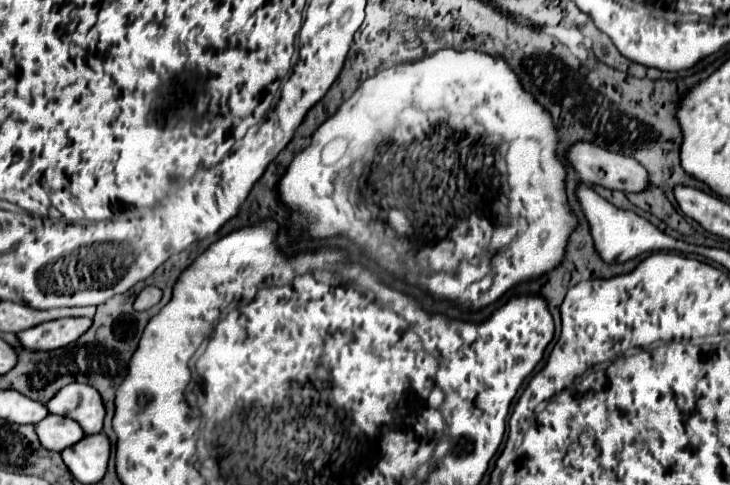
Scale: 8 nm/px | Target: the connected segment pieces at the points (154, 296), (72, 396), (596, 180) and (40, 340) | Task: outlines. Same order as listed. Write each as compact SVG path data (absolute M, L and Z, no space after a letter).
M146 286L134 300L134 310L148 310L150 306L154 306L158 300L162 298L160 288L156 286Z
M78 382L60 388L60 392L46 402L46 408L50 414L62 414L76 420L84 434L100 432L106 414L100 394L92 386Z
M578 140L576 144L572 144L566 150L566 160L568 164L576 170L576 174L580 176L582 182L586 184L598 184L604 188L612 188L612 190L622 190L622 192L640 192L648 186L648 172L644 166L640 166L634 158L618 154L618 152L610 152L594 142L586 142L586 140Z
M60 318L22 330L16 334L16 338L22 344L22 348L32 352L54 350L78 340L90 326L92 326L90 318Z

